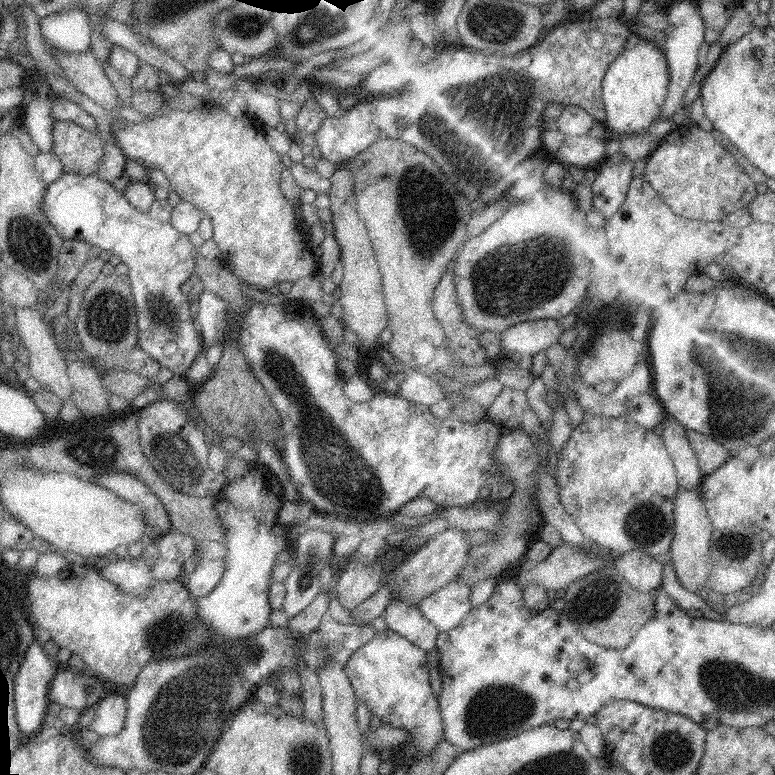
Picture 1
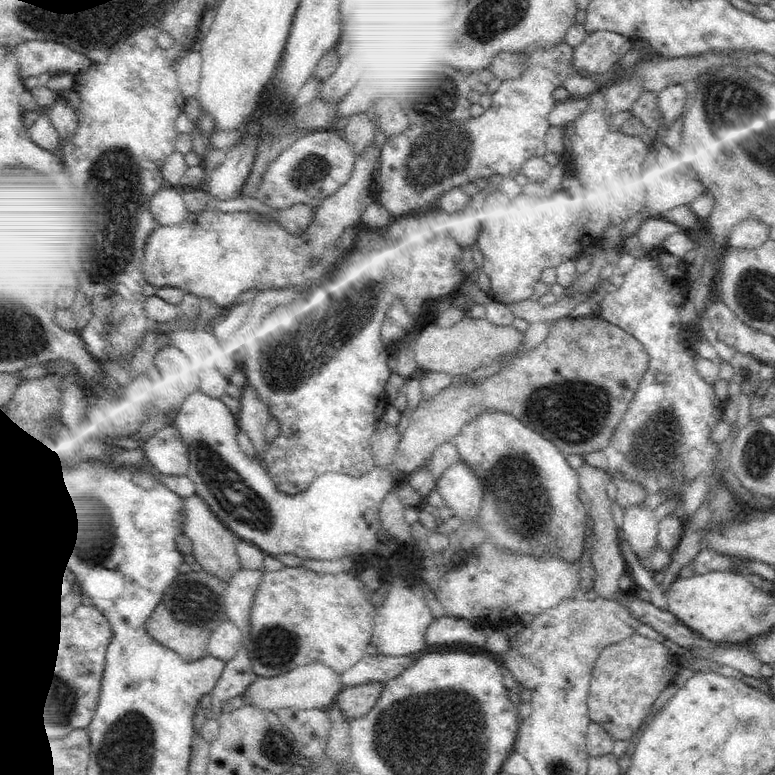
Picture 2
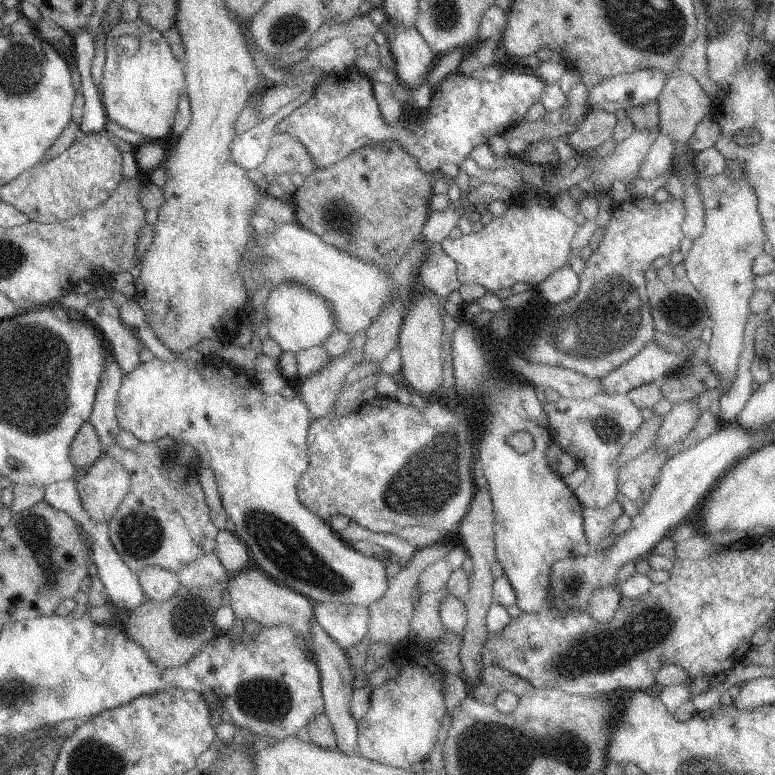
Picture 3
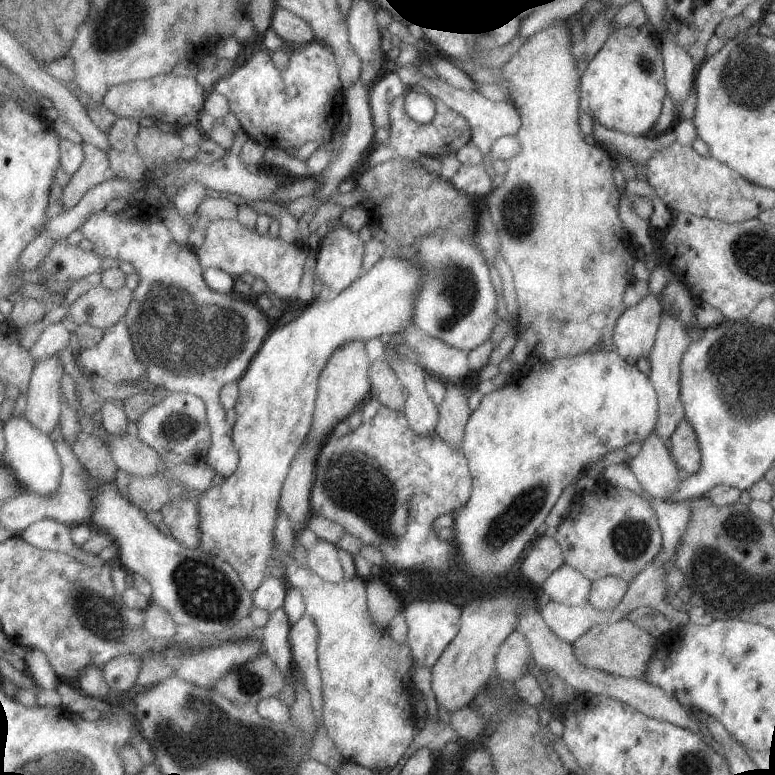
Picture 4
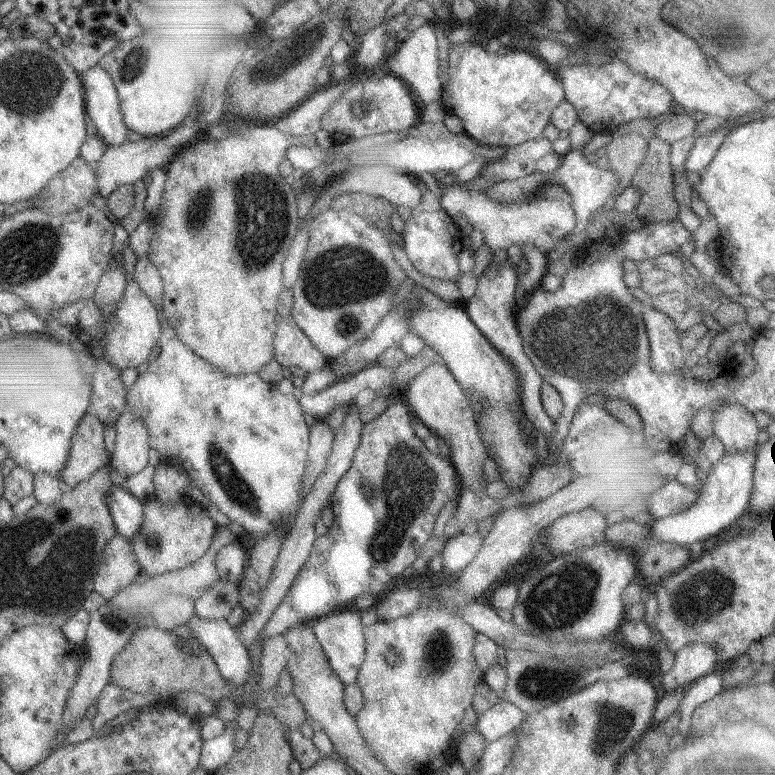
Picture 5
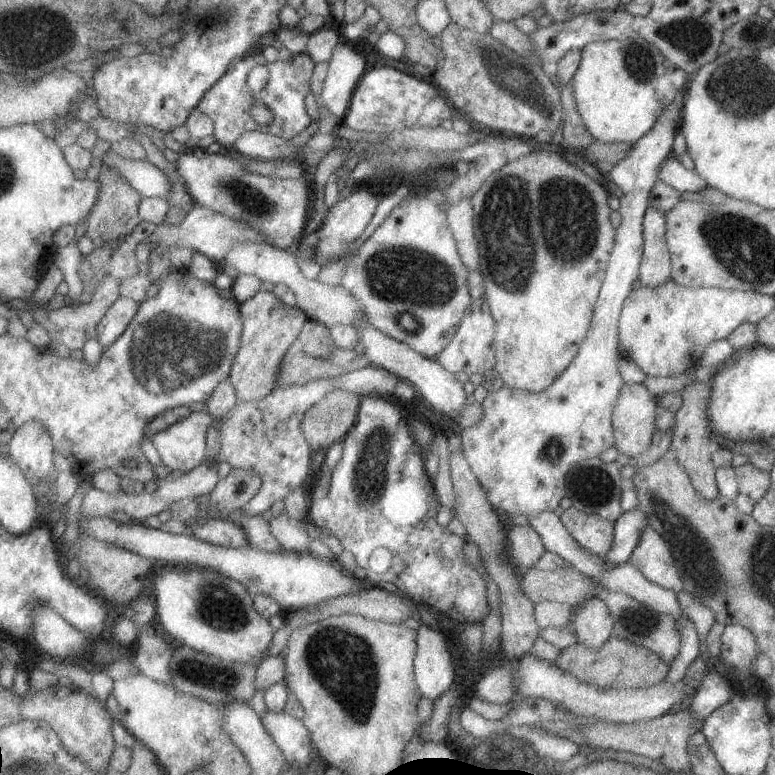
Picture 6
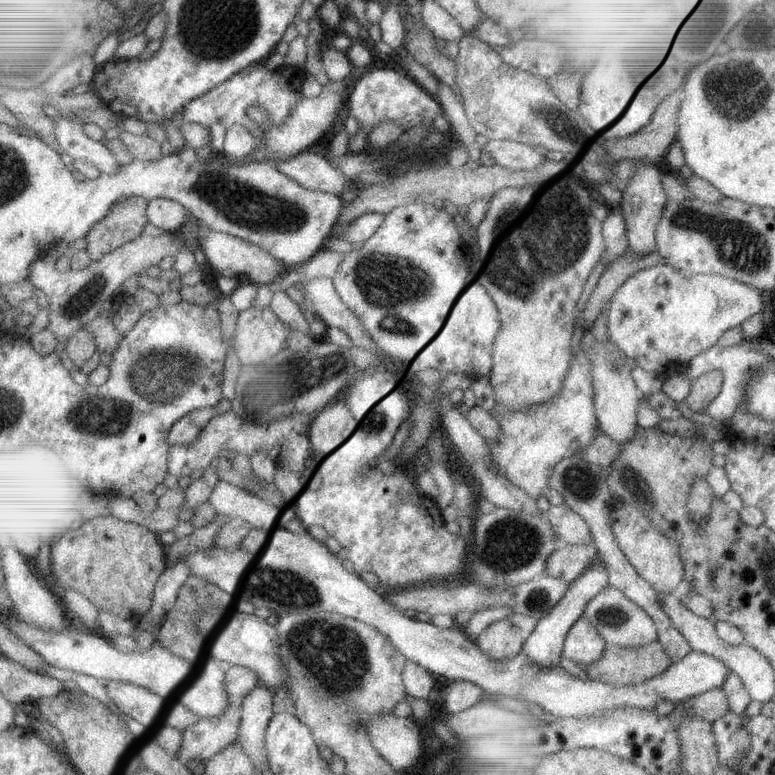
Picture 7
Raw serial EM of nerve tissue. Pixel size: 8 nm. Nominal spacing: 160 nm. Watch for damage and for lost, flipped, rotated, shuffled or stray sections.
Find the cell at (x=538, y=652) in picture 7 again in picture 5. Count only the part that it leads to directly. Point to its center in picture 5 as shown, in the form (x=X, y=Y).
(x=127, y=513)

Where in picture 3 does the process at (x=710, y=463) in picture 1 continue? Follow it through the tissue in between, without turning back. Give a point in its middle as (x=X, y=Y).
(x=85, y=449)

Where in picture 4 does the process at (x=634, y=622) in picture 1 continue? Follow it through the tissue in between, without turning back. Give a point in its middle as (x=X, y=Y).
(x=622, y=649)

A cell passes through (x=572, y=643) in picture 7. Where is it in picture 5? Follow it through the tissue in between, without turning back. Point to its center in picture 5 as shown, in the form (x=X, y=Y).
(x=172, y=611)

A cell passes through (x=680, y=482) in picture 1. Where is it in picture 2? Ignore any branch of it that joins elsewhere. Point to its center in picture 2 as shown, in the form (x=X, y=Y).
(x=375, y=669)

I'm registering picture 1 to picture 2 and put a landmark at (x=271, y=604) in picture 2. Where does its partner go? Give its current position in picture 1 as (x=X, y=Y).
(x=598, y=532)

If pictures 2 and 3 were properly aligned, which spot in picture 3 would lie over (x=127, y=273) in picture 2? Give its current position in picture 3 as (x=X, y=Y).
(x=526, y=631)

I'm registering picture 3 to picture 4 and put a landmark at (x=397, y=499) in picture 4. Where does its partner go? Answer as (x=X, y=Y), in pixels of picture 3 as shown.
(x=377, y=499)

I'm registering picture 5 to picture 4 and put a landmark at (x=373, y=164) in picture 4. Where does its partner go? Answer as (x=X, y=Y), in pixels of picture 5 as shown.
(x=401, y=164)

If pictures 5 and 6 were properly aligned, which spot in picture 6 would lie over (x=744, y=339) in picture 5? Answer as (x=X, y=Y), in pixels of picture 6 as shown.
(x=30, y=339)

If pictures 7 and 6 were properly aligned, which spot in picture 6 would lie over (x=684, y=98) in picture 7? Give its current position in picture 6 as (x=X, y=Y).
(x=688, y=101)

